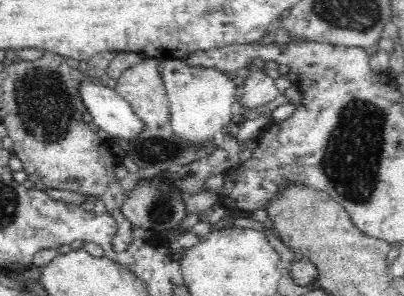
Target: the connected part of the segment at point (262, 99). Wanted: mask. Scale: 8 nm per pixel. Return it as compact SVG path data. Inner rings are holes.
M263 69L250 72L244 80L241 88L241 102L248 108L245 112L248 117L261 111L267 103L278 97L279 92L274 80L265 74Z

